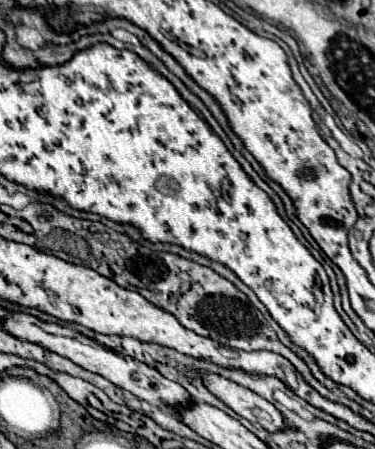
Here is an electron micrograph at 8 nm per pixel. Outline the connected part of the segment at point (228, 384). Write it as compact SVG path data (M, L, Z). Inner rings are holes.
M201 371L199 373L203 379L203 385L217 395L227 407L231 407L235 413L239 413L241 417L245 417L247 421L251 421L257 427L263 427L267 431L277 431L285 427L283 415L263 397L259 397L257 393L253 393L247 387L241 387L217 373L209 373L209 371Z

